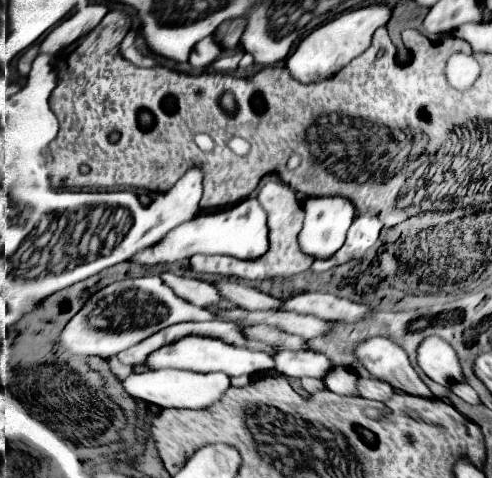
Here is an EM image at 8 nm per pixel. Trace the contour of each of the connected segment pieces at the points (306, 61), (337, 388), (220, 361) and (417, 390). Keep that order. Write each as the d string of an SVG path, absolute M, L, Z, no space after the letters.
M369 5L363 9L349 11L323 27L317 27L311 35L307 35L295 47L295 51L285 61L291 77L301 83L315 83L315 81L323 81L323 79L333 77L347 63L351 63L355 57L359 57L361 53L367 51L367 47L371 45L373 33L379 27L383 27L389 21L389 17L391 17L391 9L387 5Z
M335 365L333 371L329 371L329 375L325 377L325 383L329 387L329 391L339 393L339 395L357 395L357 375L353 371L349 371L347 367Z
M185 337L179 339L177 343L169 347L161 347L155 355L149 355L147 365L151 369L187 369L187 371L197 371L197 373L213 373L221 371L229 377L239 377L239 375L257 375L257 373L275 373L275 363L267 353L257 353L241 347L231 347L229 343L221 343L221 339L209 339L209 337Z
M373 337L359 343L355 353L371 375L387 381L391 387L409 395L435 399L431 389L421 381L409 363L407 353L397 343L383 337Z

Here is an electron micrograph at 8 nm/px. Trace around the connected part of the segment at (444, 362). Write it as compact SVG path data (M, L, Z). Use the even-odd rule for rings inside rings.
M429 337L421 343L417 361L427 377L431 377L433 381L437 381L445 387L465 381L465 375L459 365L455 349L439 337Z

